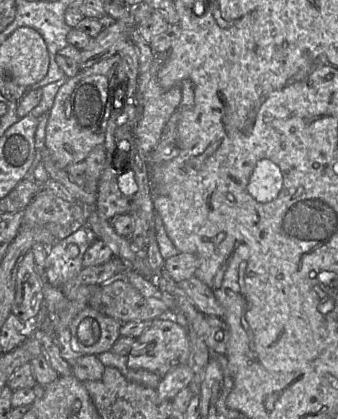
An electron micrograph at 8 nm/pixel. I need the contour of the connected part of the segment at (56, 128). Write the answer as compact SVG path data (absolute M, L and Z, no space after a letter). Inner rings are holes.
M117 53L68 78L57 92L49 111L45 146L58 167L82 162L94 147L104 144L120 64L121 57Z

